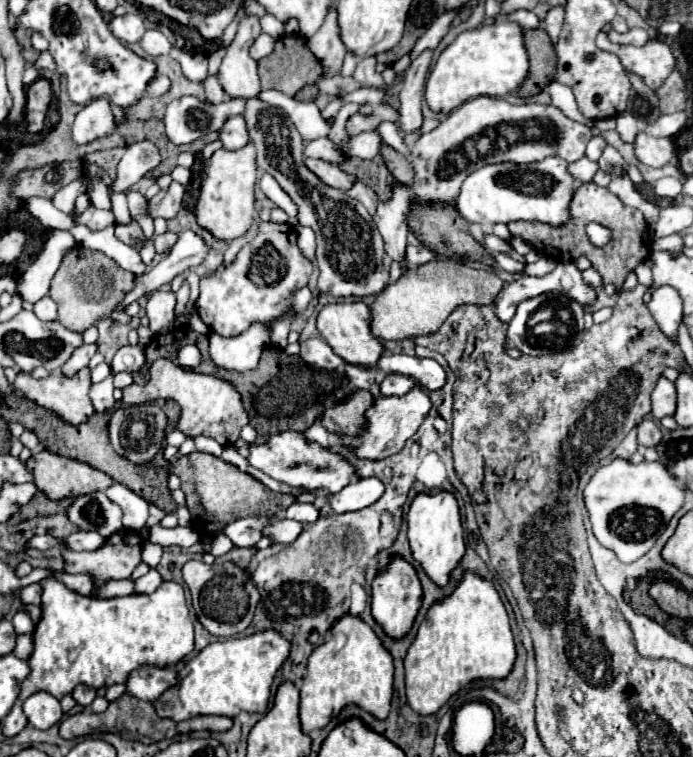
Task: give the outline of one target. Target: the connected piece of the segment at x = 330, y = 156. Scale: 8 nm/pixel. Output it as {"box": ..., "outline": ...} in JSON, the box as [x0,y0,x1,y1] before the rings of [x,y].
{"box":[304,138,342,162],"outline":[[[319,138],[314,142],[308,142],[304,148],[306,158],[322,158],[328,162],[338,162],[342,156],[340,150],[329,138]]]}

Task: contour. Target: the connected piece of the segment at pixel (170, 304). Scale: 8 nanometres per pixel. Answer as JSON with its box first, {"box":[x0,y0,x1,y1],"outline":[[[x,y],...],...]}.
{"box":[146,290,176,334],"outline":[[[156,290],[148,294],[146,300],[146,316],[150,318],[152,334],[168,334],[174,322],[176,294],[172,290]]]}

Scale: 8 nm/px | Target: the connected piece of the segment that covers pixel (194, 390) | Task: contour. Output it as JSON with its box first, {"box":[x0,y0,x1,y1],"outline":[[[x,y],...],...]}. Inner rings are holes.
{"box":[122,358,248,446],"outline":[[[158,358],[152,364],[150,380],[144,386],[130,384],[128,388],[122,390],[122,402],[126,406],[146,404],[158,398],[172,398],[178,404],[184,404],[180,420],[178,420],[178,430],[182,430],[186,436],[192,436],[192,438],[198,434],[204,434],[204,436],[218,440],[222,446],[228,446],[240,438],[242,426],[248,424],[240,394],[238,390],[234,390],[234,386],[230,386],[230,382],[210,376],[210,374],[196,374],[192,370],[180,368],[172,360],[166,360],[166,358]]]}

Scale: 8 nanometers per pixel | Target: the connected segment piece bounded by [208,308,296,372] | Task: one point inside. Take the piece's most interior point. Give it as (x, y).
(242, 352)

